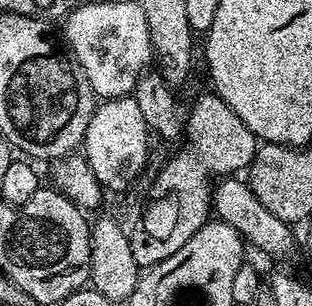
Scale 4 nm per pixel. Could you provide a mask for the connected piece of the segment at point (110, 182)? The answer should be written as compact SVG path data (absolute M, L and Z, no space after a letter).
M131 95L102 100L94 108L91 123L87 123L83 156L102 190L121 193L144 171L149 157L149 137L151 131L139 111L139 103Z

